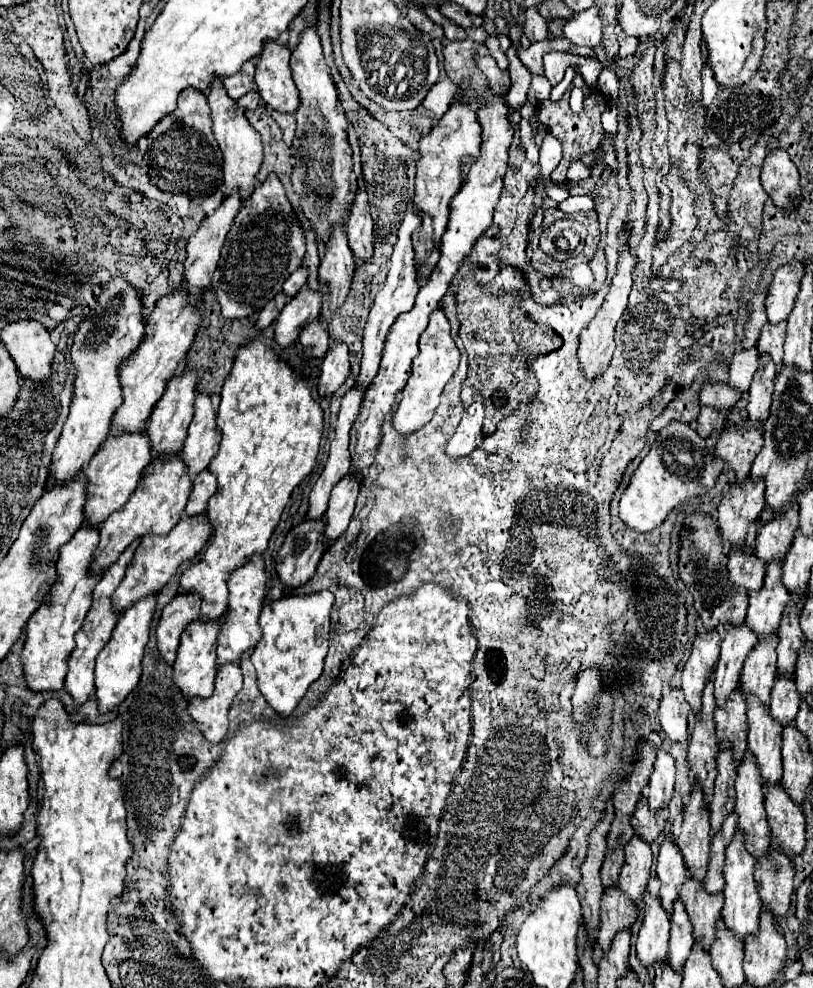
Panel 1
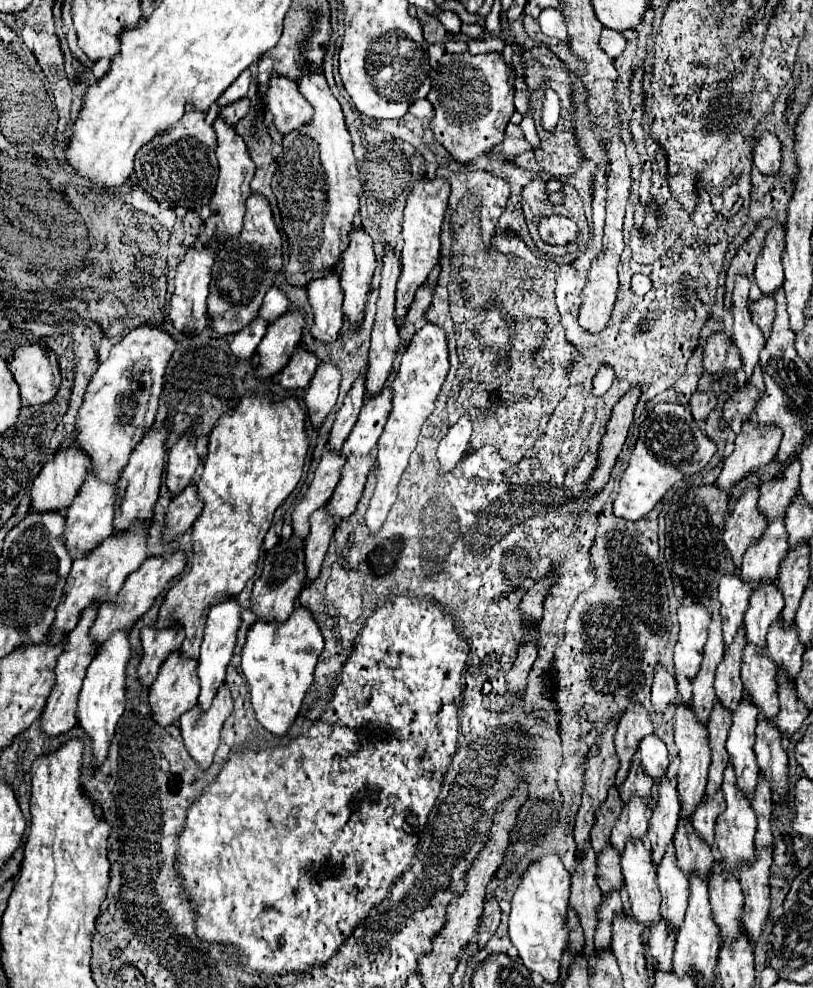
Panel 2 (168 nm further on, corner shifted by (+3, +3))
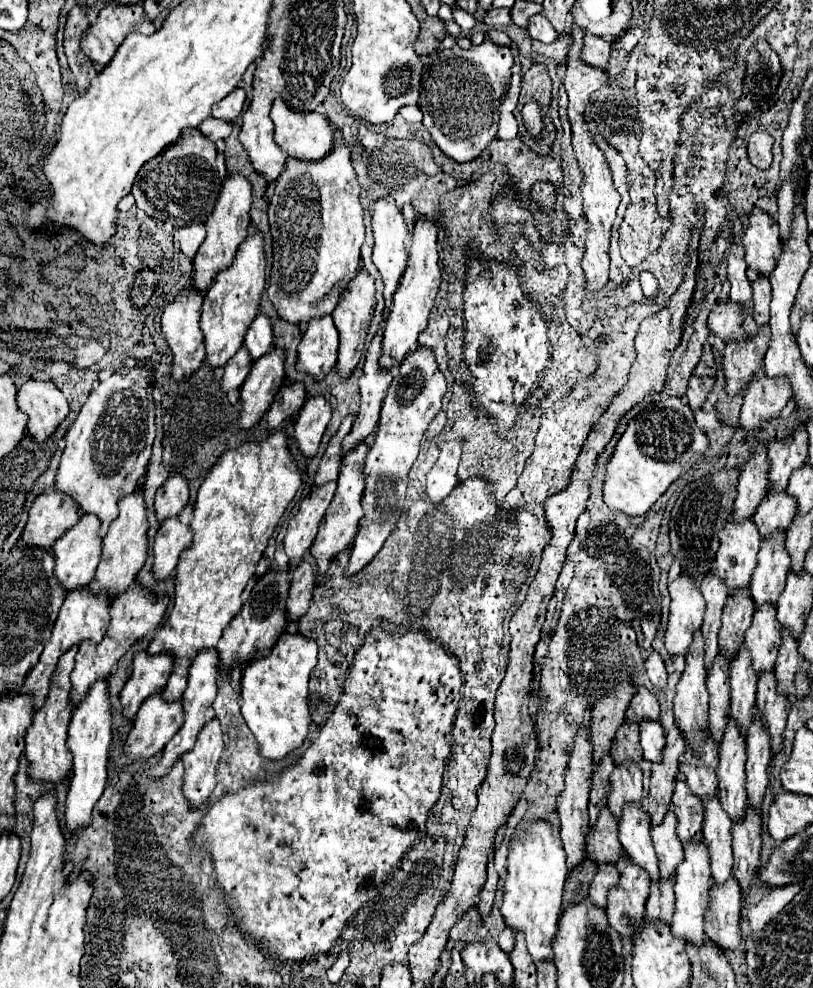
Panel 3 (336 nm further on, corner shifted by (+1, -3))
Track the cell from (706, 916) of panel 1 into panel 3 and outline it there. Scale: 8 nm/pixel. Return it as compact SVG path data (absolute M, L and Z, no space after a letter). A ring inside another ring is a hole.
M679 774L673 794L673 812L677 816L677 836L685 842L701 842L703 802L691 794L683 774Z

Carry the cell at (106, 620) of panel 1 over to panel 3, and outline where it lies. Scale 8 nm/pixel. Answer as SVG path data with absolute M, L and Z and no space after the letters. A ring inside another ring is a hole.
M79 646L69 648L57 664L57 670L51 678L51 688L47 694L47 700L43 708L39 708L33 716L33 724L27 730L25 738L25 756L31 762L31 776L35 780L47 780L47 782L61 782L65 774L71 770L71 750L67 748L67 728L71 722L71 712L73 712L73 702L71 702L71 680L69 674L75 664L75 654Z

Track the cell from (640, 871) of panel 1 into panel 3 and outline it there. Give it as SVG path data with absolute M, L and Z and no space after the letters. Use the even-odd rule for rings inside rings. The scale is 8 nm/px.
M619 764L611 774L611 792L609 792L609 808L615 820L621 820L623 806L629 802L643 800L643 784L641 784L641 768L635 764Z

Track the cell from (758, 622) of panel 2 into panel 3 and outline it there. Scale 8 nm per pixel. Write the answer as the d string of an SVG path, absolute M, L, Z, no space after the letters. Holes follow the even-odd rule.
M775 534L767 542L761 542L757 554L757 568L749 586L749 594L755 606L777 606L777 600L785 588L791 560L785 552L785 536Z

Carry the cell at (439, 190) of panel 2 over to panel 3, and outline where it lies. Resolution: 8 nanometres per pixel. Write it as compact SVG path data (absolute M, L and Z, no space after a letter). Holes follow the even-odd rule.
M419 216L417 222L413 224L411 232L411 246L409 246L409 262L407 270L403 274L403 280L393 296L393 306L391 314L385 322L385 332L383 332L383 356L381 356L381 366L383 368L393 368L395 364L403 362L403 356L417 344L417 336L425 330L429 312L435 302L437 288L441 284L441 270L439 270L439 252L437 252L437 224L429 220L427 216Z

